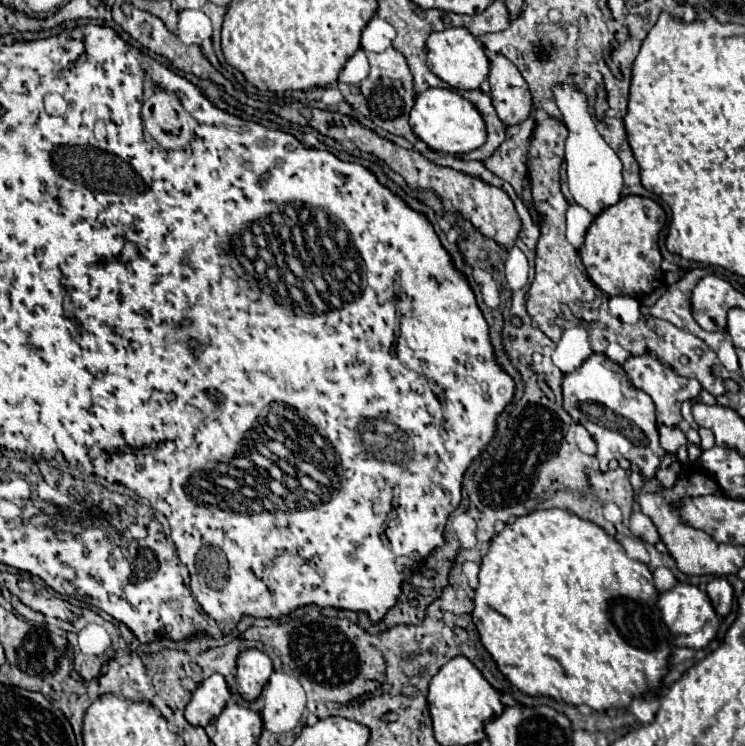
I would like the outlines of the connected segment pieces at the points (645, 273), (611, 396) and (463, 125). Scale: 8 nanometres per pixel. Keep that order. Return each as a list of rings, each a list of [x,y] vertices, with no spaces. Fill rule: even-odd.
[[[623,196],[619,204],[603,210],[589,226],[585,244],[579,250],[587,276],[609,296],[627,294],[637,300],[647,298],[663,286],[659,232],[665,226],[665,210],[651,198]]]
[[[605,354],[587,358],[577,372],[567,374],[563,380],[563,408],[575,422],[583,424],[597,442],[595,456],[601,462],[603,472],[607,472],[609,460],[625,458],[631,464],[637,464],[645,478],[655,476],[657,466],[665,456],[663,448],[659,448],[655,404],[651,396],[631,384],[619,364],[611,362]]]
[[[427,88],[415,98],[415,106],[411,110],[411,128],[413,132],[429,144],[433,150],[443,154],[465,154],[485,144],[487,140],[487,124],[481,110],[465,100],[451,88]]]

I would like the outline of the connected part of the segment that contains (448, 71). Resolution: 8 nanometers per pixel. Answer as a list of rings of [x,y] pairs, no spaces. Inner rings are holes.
[[[447,28],[431,32],[427,38],[427,66],[435,76],[459,90],[479,88],[489,74],[489,58],[485,56],[483,44],[467,28]]]

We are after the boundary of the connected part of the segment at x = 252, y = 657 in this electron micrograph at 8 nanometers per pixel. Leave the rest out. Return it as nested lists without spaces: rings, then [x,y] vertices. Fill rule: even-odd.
[[[245,650],[237,658],[237,688],[243,700],[255,702],[273,674],[273,664],[265,652]]]

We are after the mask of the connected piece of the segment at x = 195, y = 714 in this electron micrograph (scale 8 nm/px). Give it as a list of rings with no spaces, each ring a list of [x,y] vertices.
[[[221,674],[209,676],[207,680],[203,680],[199,684],[191,702],[185,708],[187,722],[193,726],[205,728],[221,714],[221,710],[229,702],[229,698],[231,698],[231,692],[229,692],[225,678]]]

